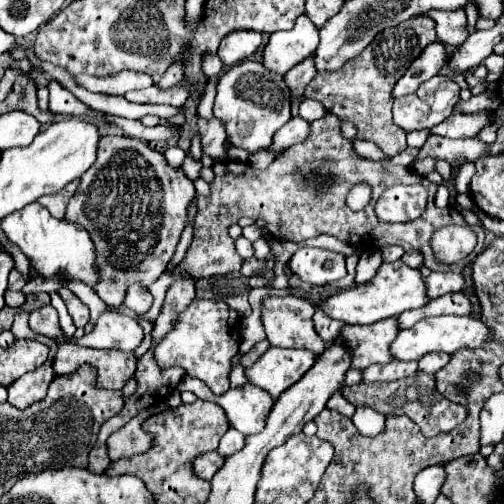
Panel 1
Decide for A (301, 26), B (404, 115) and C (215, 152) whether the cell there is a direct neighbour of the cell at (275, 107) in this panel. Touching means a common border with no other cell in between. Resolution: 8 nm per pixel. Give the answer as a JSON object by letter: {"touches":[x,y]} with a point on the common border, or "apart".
{"A":{"touches":[271,70]},"B":"apart","C":{"touches":[223,126]}}

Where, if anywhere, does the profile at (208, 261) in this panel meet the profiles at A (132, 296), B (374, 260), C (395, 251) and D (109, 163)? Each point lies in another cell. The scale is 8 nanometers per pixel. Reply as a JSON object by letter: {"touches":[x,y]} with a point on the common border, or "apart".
{"A":{"touches":[151,301]},"B":{"touches":[370,251]},"C":{"touches":[394,244]},"D":{"touches":[157,279]}}

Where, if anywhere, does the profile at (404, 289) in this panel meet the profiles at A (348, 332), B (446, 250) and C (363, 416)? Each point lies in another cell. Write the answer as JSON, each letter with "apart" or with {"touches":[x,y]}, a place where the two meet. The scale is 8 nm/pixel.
{"A":{"touches":[371,323]},"B":"apart","C":"apart"}

